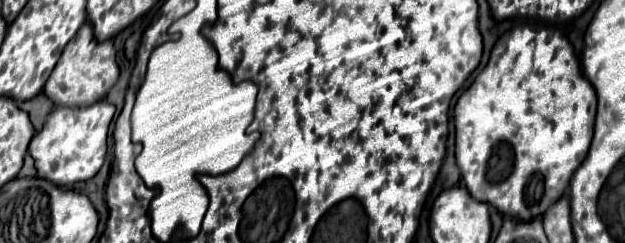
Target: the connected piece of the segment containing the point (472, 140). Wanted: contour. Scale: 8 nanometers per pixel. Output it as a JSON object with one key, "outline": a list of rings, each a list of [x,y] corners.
{"outline":[[[523,25],[503,33],[491,51],[489,63],[461,93],[453,109],[455,157],[461,169],[463,185],[469,189],[473,199],[491,203],[501,213],[517,219],[541,215],[563,195],[573,171],[585,159],[593,137],[595,109],[595,91],[583,77],[571,43],[559,29]]]}

